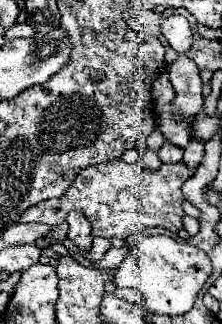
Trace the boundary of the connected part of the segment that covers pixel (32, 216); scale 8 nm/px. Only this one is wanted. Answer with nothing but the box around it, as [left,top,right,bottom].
[23,159,191,239]

